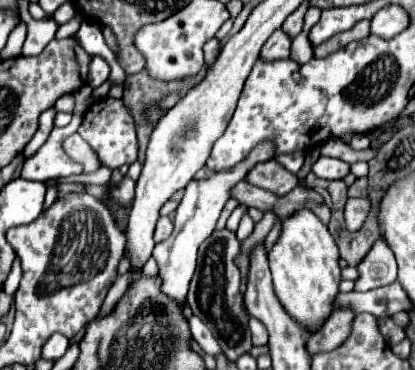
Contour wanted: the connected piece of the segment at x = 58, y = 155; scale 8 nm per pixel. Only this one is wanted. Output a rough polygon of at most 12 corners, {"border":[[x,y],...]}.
{"border":[[83,114],[53,128],[47,142],[25,158],[21,177],[44,182],[81,174],[63,140],[77,132]]}

